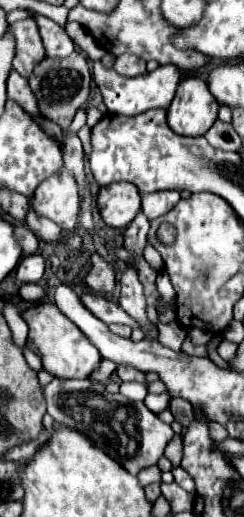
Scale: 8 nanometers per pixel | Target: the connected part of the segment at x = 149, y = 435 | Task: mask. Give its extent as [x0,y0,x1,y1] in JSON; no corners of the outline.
[42,379,174,475]

